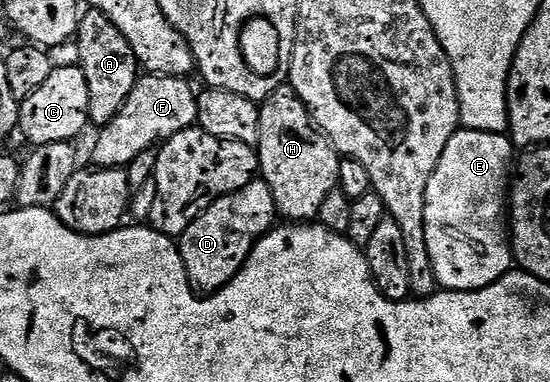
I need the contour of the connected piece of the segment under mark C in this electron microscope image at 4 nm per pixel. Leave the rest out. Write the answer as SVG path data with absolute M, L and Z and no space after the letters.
M59 64L49 76L49 80L45 80L45 84L41 84L37 92L33 92L33 96L20 101L17 130L31 141L32 147L71 142L83 129L88 129L88 112L89 84L85 80L85 72L78 64Z

